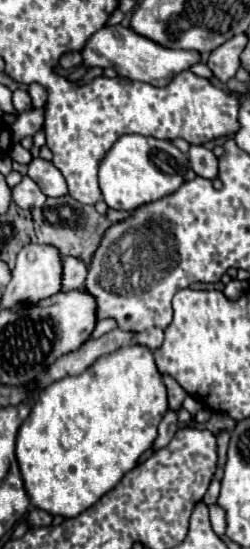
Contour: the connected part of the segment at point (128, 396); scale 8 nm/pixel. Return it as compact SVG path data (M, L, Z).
M125 345L121 347L119 351L115 353L109 353L109 355L103 355L101 359L97 359L85 373L77 375L77 377L65 377L57 383L51 383L49 387L45 387L37 401L33 403L33 409L31 409L31 415L27 417L27 421L23 421L21 429L19 429L19 435L17 435L17 461L19 461L19 469L21 469L21 477L23 477L23 485L25 485L25 491L29 495L29 501L33 507L37 509L43 509L47 511L49 515L61 515L65 519L71 519L71 517L77 517L81 511L89 509L97 499L101 499L101 495L105 495L107 491L111 491L119 481L121 477L131 471L135 465L137 465L137 459L141 457L141 453L145 453L151 443L155 441L157 437L157 425L159 421L163 419L167 411L167 393L165 393L165 385L161 383L161 375L159 371L155 369L155 361L153 361L153 353L147 349L147 347L141 347L141 345Z

